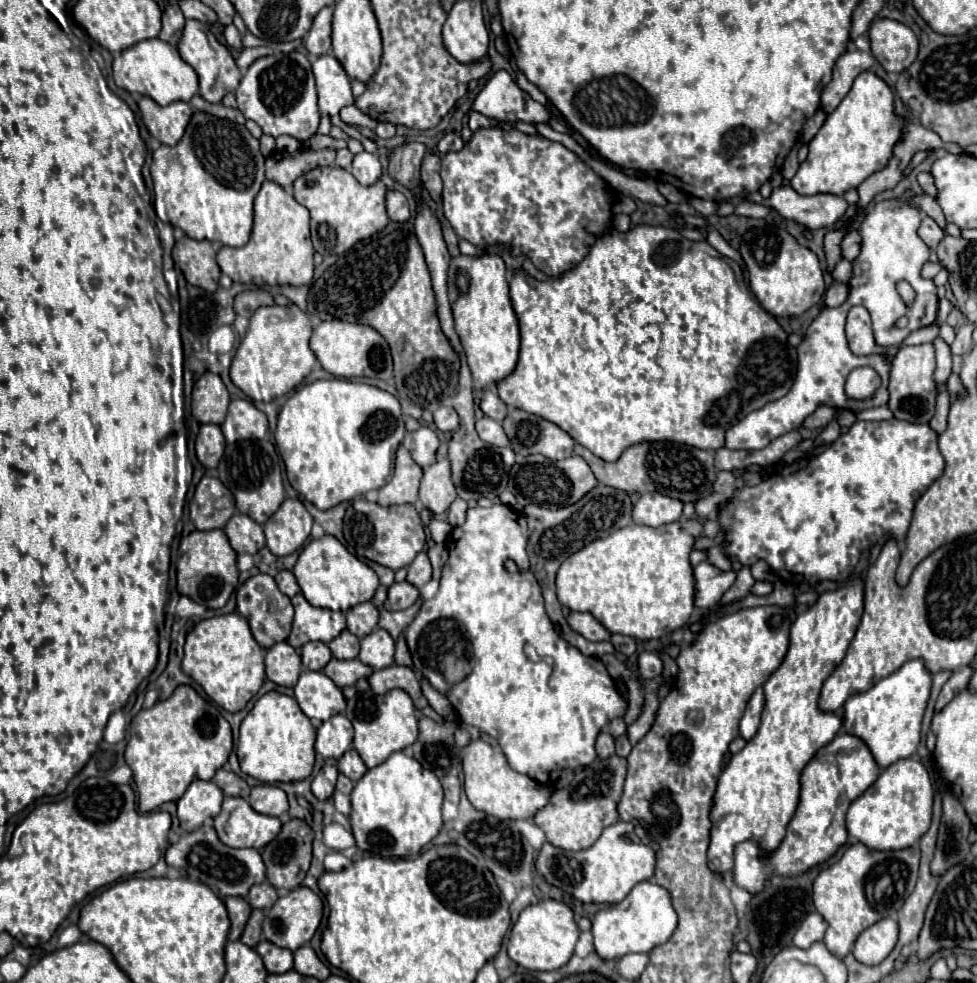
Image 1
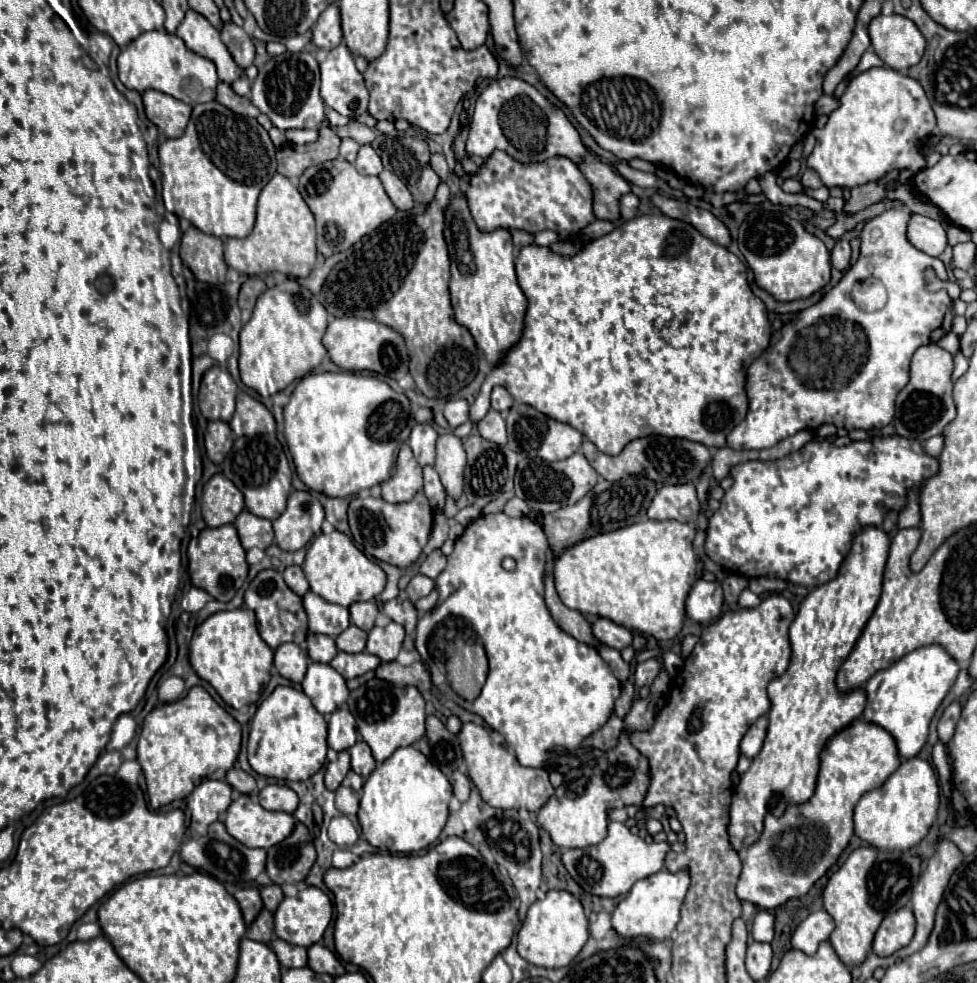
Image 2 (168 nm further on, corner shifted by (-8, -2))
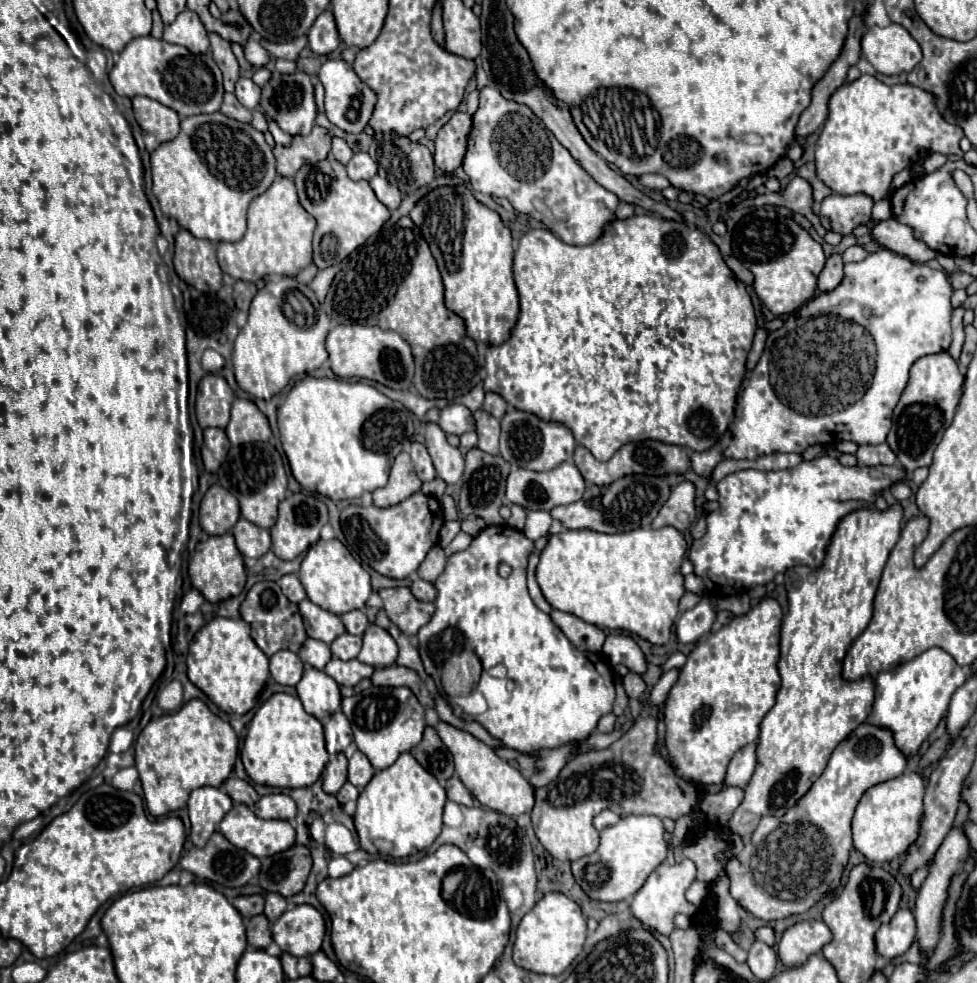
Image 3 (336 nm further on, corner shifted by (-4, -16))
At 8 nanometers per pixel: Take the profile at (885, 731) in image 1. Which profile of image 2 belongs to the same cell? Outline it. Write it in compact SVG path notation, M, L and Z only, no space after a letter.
M931 644L917 648L867 680L867 706L863 718L867 722L883 726L895 736L901 758L913 758L927 742L929 722L935 710L941 706L947 692L951 690L959 670L961 666L947 654L943 646Z

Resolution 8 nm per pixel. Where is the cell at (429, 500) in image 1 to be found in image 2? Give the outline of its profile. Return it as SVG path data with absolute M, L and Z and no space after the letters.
M439 434L437 438L437 462L435 470L441 476L441 482L449 496L455 500L463 490L463 470L465 470L465 450L461 438L455 434Z

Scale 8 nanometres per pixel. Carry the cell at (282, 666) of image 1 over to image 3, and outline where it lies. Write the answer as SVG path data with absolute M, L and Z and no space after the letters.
M289 650L277 652L269 658L271 678L283 686L297 686L297 682L303 676L303 670L305 670L305 664L299 660L297 654Z

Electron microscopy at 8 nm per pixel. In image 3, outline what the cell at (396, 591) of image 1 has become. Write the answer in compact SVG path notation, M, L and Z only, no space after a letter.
M415 580L411 584L411 592L417 600L423 600L423 602L433 602L435 600L435 586L431 582L425 582L425 580Z

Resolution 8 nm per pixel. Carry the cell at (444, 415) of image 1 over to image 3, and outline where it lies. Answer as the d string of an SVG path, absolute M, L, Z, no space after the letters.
M451 404L451 406L445 406L445 408L441 410L439 428L441 428L445 434L461 436L461 434L465 434L465 432L475 430L475 420L473 420L473 414L469 412L469 408L465 408L465 406L461 406L461 404Z

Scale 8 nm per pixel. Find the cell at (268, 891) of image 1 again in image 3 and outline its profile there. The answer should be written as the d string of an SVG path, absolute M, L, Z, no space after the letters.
M267 894L265 896L265 912L263 914L269 918L271 924L285 912L285 908L287 908L287 902L283 896L279 896L279 894Z

